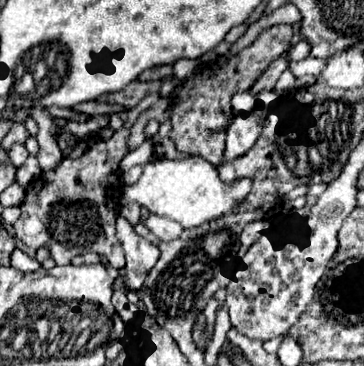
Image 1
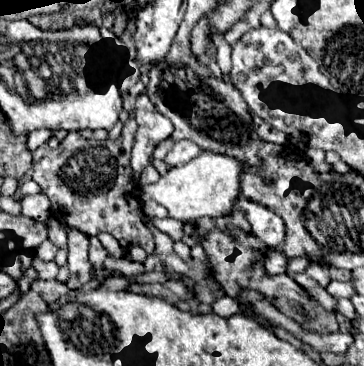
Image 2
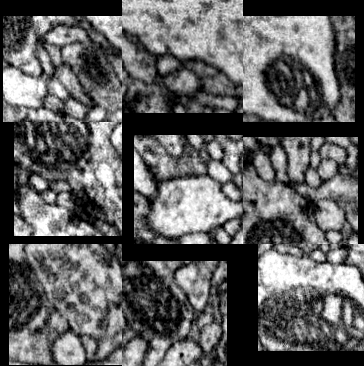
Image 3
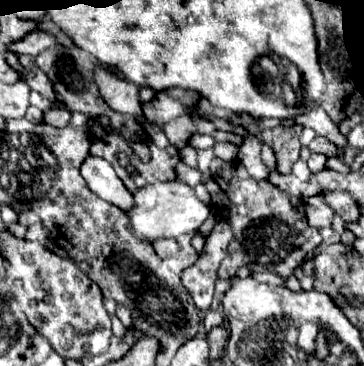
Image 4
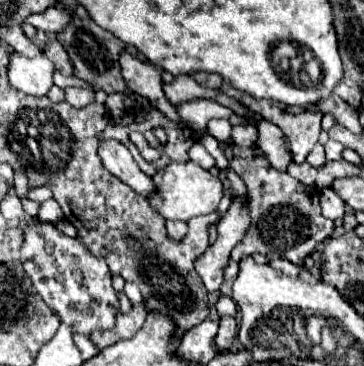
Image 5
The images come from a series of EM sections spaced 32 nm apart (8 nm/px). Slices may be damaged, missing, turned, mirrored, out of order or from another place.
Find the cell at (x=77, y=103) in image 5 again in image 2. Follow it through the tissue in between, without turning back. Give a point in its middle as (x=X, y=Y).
(x=319, y=274)

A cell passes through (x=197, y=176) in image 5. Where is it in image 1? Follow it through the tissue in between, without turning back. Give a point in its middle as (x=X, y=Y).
(x=189, y=191)

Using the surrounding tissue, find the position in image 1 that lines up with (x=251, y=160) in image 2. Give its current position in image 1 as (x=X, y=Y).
(x=232, y=209)

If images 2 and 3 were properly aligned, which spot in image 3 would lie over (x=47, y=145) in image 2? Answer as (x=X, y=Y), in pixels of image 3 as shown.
(x=332, y=245)

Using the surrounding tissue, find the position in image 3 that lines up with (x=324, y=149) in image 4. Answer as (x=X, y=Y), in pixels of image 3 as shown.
(x=335, y=154)

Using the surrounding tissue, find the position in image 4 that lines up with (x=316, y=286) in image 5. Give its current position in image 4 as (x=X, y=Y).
(x=305, y=297)

